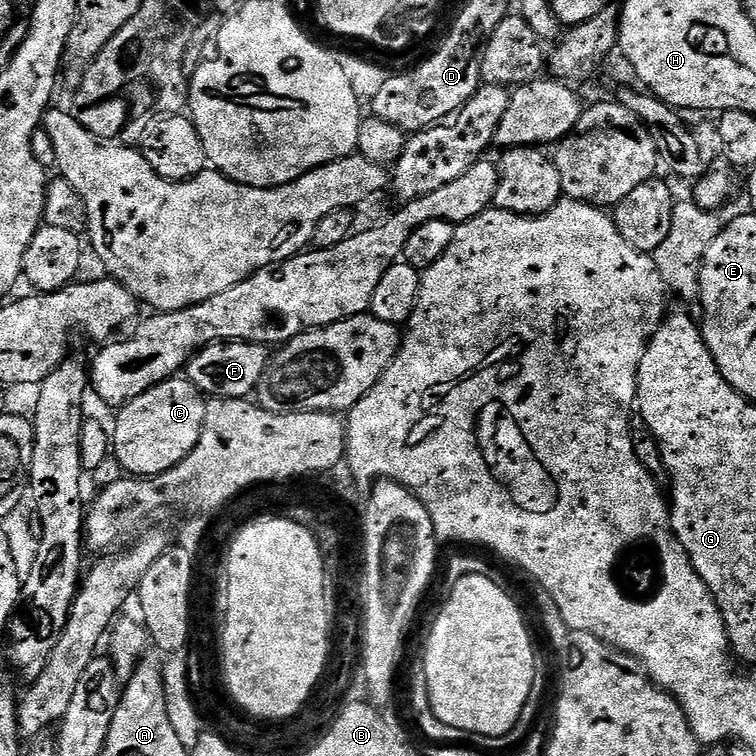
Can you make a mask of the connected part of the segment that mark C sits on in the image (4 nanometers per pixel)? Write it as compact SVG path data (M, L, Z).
M187 378L163 380L158 386L146 390L146 394L138 394L129 404L123 405L116 416L116 429L111 429L112 452L116 461L129 477L157 476L182 462L194 450L198 438L202 434L204 421L205 397L199 388L194 387Z

